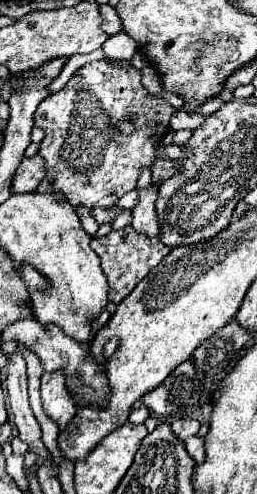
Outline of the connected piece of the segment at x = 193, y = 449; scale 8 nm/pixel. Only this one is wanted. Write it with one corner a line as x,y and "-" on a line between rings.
191,436
191,438
187,438
183,444
185,444
185,450
187,450
187,454
193,458
195,466
199,466
199,464
205,460
203,438
199,438
199,436

